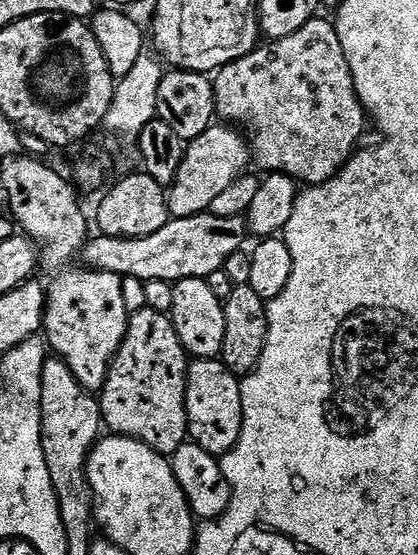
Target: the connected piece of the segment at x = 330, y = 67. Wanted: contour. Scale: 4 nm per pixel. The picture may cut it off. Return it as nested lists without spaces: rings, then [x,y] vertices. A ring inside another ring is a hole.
[[[315,18],[310,20],[300,30],[296,30],[296,34],[288,34],[288,38],[271,40],[259,47],[253,48],[244,58],[233,60],[231,64],[225,64],[225,66],[213,73],[212,76],[214,82],[215,113],[223,121],[244,130],[245,135],[248,137],[253,163],[255,165],[258,163],[263,168],[261,170],[263,173],[290,176],[296,182],[301,182],[306,186],[323,184],[332,179],[350,161],[350,157],[354,155],[356,149],[363,143],[363,141],[361,142],[362,135],[366,132],[366,124],[368,125],[366,110],[362,107],[360,98],[356,94],[356,86],[352,82],[352,70],[348,66],[348,58],[344,54],[344,46],[340,46],[340,38],[336,34],[333,23],[329,19],[322,19]]]

